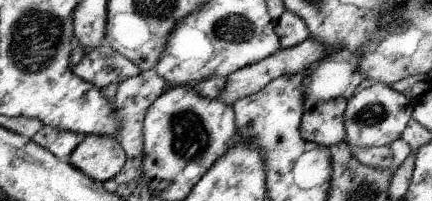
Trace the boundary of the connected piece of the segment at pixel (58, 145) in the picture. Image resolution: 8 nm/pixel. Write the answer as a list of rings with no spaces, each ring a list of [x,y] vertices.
[[[43,126],[37,134],[31,136],[31,140],[43,148],[47,148],[55,158],[69,162],[69,154],[77,144],[81,144],[83,136],[77,132],[67,132],[67,130],[55,130],[51,126]]]

